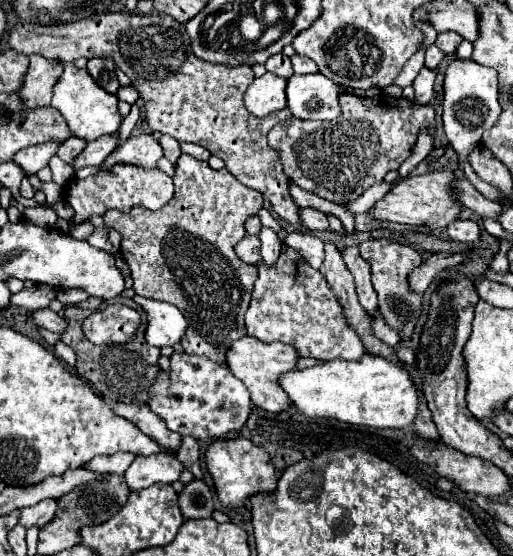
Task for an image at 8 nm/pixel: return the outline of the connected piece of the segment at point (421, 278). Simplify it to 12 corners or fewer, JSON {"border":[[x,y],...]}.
{"border":[[432,254],[408,274],[412,292],[422,294],[432,278],[468,256]]}

